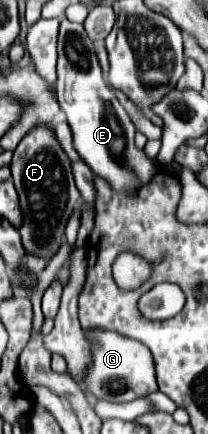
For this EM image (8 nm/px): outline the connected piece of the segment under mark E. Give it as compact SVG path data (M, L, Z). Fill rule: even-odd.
M62 19L58 35L58 103L68 117L68 125L74 135L74 149L82 161L100 177L104 177L114 189L134 193L140 185L150 181L156 173L156 159L146 157L136 149L134 133L128 113L114 97L112 89L102 77L102 69L94 51L92 39L86 35L80 23Z

